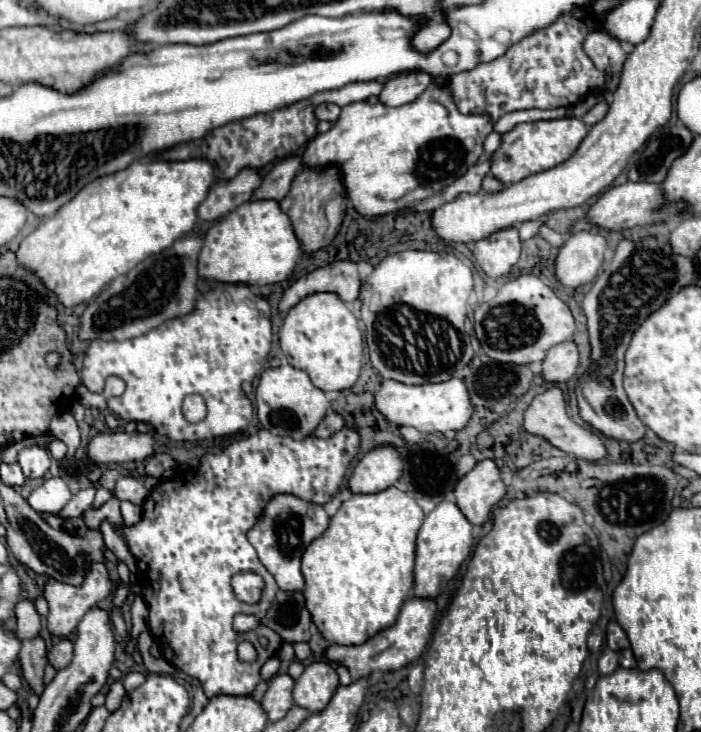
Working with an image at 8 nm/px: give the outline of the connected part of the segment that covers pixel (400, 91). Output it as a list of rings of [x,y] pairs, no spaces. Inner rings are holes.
[[[406,70],[388,78],[378,98],[386,106],[402,106],[416,100],[428,88],[430,82],[432,82],[432,76],[428,72]]]

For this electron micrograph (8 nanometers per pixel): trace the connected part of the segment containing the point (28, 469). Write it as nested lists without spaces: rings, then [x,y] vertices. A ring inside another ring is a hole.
[[[40,446],[24,448],[18,456],[18,464],[28,478],[42,478],[50,468],[50,452]]]

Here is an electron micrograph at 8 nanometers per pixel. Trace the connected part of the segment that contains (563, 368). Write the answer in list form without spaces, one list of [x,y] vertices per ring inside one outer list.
[[[562,342],[548,350],[544,358],[544,380],[548,382],[568,382],[578,370],[578,346],[574,342]]]

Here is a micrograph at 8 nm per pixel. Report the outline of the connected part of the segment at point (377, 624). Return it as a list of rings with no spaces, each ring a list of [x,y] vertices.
[[[390,486],[376,494],[352,494],[330,520],[328,530],[316,538],[302,556],[306,580],[304,596],[314,624],[330,644],[364,644],[374,634],[396,622],[402,602],[414,588],[416,534],[424,522],[424,512],[406,492]]]

